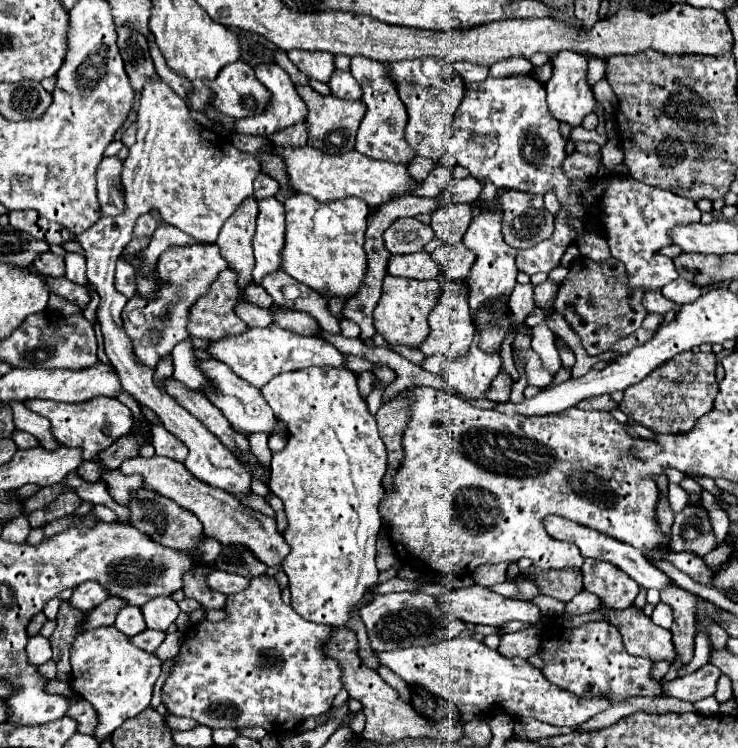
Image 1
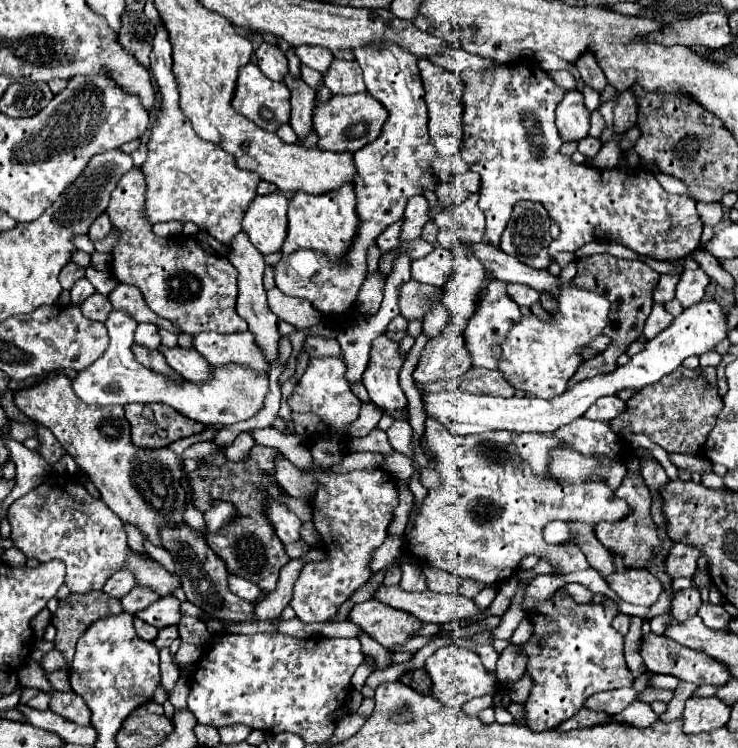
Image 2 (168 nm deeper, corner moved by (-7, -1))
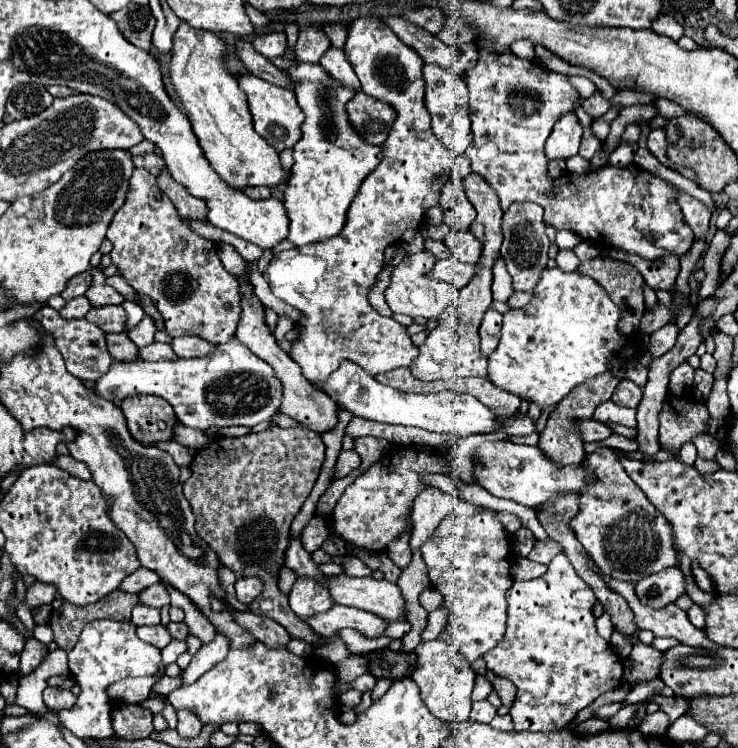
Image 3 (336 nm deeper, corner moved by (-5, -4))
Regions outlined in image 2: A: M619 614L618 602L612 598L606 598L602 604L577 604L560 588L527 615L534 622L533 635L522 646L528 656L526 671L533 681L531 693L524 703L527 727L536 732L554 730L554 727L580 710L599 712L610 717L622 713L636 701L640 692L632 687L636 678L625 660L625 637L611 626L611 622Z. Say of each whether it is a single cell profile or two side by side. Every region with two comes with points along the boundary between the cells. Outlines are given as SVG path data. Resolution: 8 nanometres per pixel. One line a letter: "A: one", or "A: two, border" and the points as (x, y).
A: two, border (631, 686), (594, 692), (582, 703), (582, 709)

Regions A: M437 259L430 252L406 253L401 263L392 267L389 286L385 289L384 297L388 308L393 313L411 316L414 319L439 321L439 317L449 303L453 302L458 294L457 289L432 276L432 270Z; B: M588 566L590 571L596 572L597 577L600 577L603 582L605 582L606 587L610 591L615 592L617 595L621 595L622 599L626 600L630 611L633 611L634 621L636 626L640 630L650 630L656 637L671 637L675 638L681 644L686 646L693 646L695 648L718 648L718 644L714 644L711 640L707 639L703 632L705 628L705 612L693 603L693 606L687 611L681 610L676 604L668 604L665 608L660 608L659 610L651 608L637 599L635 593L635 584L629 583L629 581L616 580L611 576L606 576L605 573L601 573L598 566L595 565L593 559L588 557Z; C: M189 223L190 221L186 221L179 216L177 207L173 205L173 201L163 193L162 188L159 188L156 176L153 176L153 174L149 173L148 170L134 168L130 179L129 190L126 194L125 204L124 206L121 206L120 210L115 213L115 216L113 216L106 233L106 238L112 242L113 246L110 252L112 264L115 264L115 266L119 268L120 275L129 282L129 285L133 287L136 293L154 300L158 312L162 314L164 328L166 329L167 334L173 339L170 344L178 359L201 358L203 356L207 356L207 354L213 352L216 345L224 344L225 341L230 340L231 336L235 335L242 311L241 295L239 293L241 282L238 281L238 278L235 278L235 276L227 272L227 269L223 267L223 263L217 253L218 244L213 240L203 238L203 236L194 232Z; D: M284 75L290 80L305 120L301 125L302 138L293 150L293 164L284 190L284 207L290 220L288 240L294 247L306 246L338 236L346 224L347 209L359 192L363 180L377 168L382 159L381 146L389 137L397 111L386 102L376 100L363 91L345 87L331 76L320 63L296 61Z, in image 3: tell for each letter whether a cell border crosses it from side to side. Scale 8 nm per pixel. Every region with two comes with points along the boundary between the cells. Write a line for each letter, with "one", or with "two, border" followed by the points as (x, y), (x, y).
A: one
B: two, border (686, 611), (685, 615), (688, 620), (695, 627), (702, 629)
C: two, border (173, 339), (181, 335), (196, 335), (206, 339), (214, 346)
D: two, border (356, 91), (345, 106), (349, 121), (367, 142), (380, 146)

